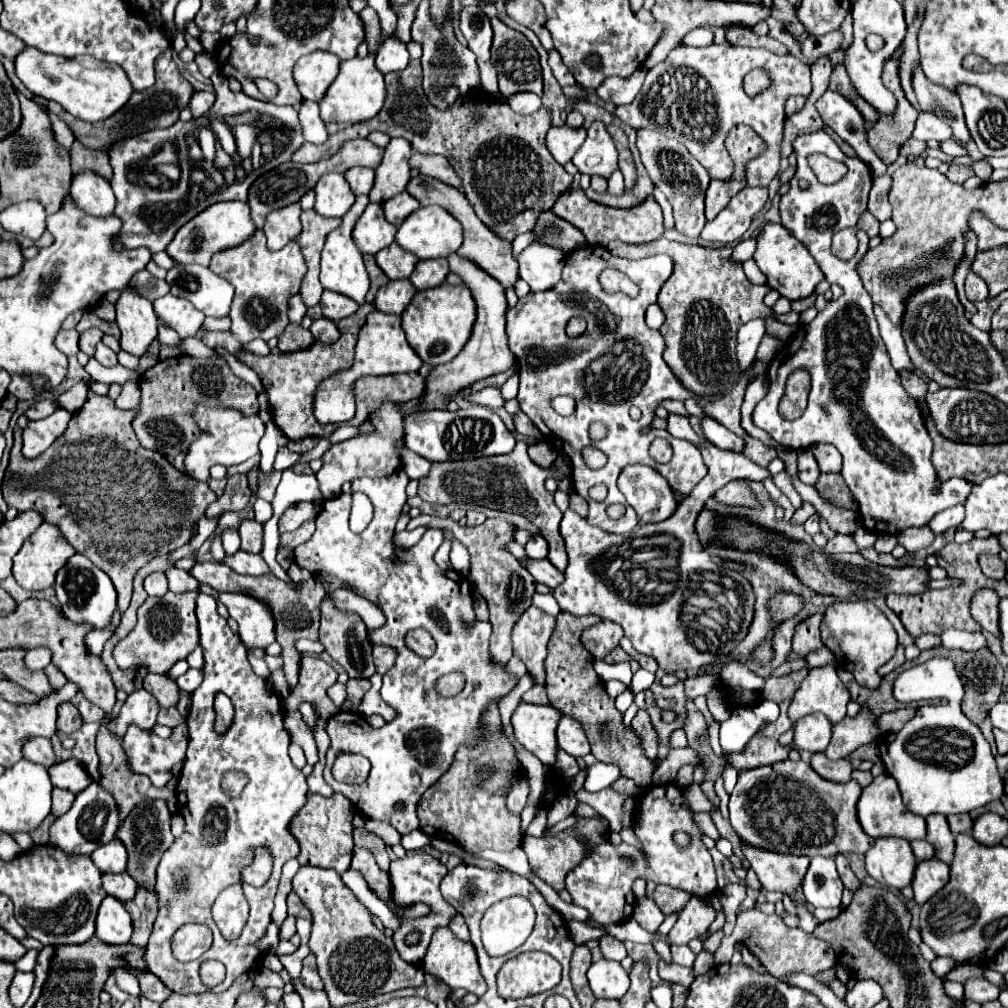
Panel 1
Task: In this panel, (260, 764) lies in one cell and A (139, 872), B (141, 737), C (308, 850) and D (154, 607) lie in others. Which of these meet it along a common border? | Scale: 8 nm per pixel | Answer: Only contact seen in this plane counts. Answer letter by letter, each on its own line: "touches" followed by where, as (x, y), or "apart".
A: touches (159, 861)
B: touches (186, 750)
C: touches (291, 820)
D: touches (197, 619)

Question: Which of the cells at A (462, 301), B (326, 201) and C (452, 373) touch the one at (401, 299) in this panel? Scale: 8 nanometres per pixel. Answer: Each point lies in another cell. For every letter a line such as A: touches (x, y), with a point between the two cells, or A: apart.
A: touches (409, 302)
B: apart
C: apart

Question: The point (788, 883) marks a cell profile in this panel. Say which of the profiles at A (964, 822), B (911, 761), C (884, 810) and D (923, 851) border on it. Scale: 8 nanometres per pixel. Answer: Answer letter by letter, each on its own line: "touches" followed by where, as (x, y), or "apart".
A: apart
B: apart
C: apart
D: apart

